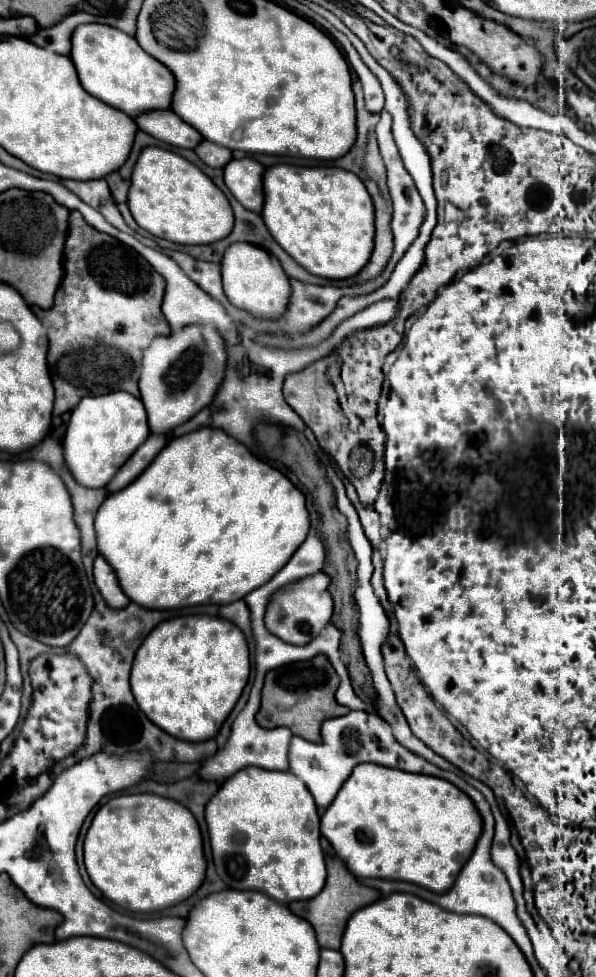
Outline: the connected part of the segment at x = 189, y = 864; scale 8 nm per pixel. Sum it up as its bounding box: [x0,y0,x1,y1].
[84,794,206,912]

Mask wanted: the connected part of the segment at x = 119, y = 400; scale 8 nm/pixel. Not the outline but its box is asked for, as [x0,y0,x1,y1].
[62,392,150,488]

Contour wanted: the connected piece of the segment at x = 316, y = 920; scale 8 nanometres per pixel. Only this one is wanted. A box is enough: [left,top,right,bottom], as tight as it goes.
[290,838,382,950]

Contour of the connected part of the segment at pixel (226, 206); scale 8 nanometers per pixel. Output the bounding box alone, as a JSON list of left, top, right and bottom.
[128,146,234,246]

